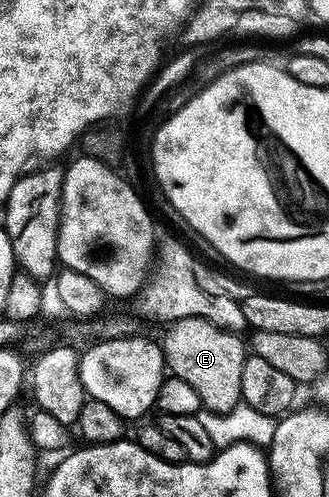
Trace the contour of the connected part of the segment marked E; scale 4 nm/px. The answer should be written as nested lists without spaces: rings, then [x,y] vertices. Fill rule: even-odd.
[[[184,318],[172,323],[166,330],[169,331],[165,334],[163,349],[168,373],[179,380],[187,380],[187,384],[191,384],[191,388],[195,388],[195,392],[199,392],[199,400],[204,409],[213,413],[227,414],[242,403],[243,364],[247,357],[246,343],[245,346],[241,343],[242,335],[227,332],[202,318]]]

